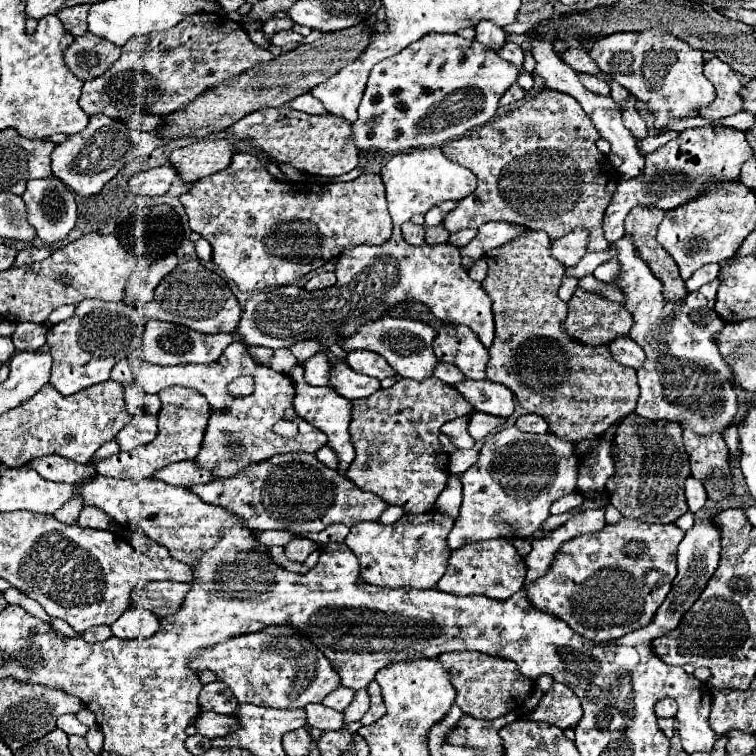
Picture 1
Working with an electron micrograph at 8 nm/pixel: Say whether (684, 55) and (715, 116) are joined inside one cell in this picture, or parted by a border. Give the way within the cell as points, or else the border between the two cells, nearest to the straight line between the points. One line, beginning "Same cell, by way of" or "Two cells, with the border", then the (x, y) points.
Two cells, with the border (697, 115), (699, 107), (707, 106), (715, 98), (714, 85), (707, 81), (706, 75), (703, 73), (705, 62)

